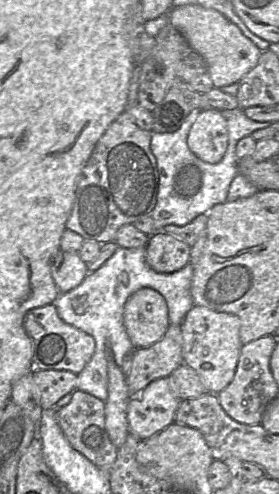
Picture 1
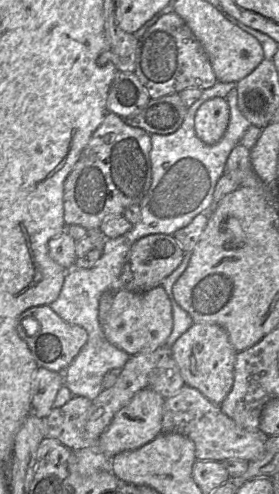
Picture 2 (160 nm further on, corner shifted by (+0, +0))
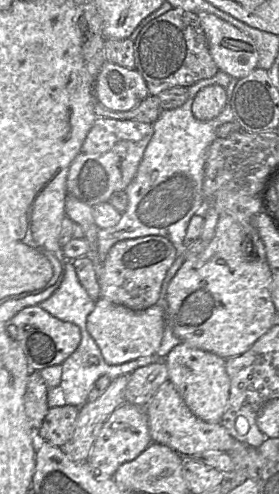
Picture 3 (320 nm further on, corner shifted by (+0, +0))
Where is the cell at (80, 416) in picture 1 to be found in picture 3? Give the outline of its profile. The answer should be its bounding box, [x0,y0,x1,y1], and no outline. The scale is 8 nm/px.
[39,404,79,447]

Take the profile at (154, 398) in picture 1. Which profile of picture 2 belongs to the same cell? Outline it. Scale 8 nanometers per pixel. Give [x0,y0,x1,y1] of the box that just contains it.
[97,387,165,458]

